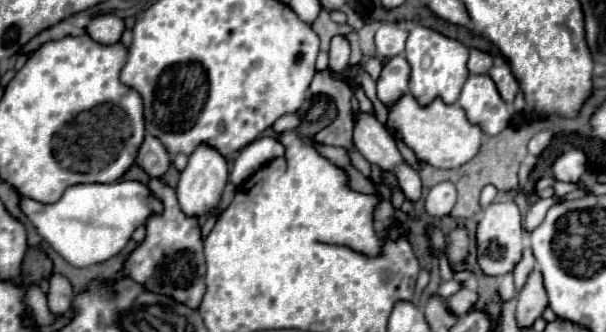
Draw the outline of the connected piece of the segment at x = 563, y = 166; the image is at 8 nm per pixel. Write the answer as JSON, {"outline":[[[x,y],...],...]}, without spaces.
{"outline":[[[572,148],[569,152],[561,154],[555,164],[553,164],[553,176],[559,182],[577,182],[581,174],[585,172],[585,162],[583,152],[579,149]]]}

